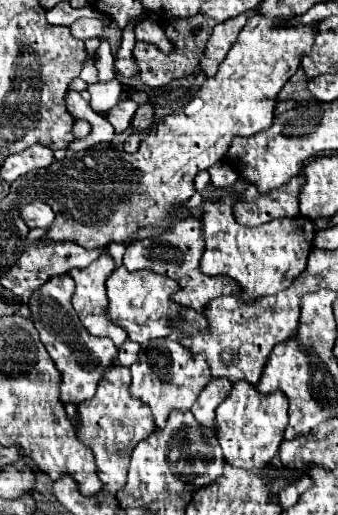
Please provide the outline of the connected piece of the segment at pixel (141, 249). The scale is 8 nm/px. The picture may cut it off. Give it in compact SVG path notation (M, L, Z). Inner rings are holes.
M187 217L181 219L177 223L173 223L163 235L157 237L147 237L147 239L135 239L127 243L125 255L123 255L123 265L129 271L137 271L141 269L141 263L145 263L147 269L167 275L171 279L175 279L179 283L179 291L175 295L171 295L171 301L183 305L183 307L191 307L197 313L205 309L205 305L221 295L231 295L237 291L237 283L233 279L227 277L209 277L203 275L199 271L199 260L205 249L205 242L201 237L201 219L199 217ZM189 259L197 259L197 261L189 261Z

